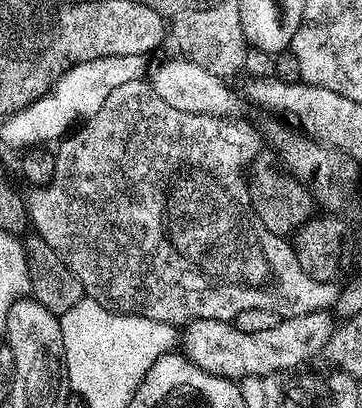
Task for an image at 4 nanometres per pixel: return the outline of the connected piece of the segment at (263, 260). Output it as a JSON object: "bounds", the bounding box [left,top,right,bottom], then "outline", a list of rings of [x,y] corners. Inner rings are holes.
{"bounds":[27,79,339,327],"outline":[[[145,79],[115,87],[115,91],[111,91],[111,95],[103,99],[103,107],[99,107],[99,111],[95,111],[95,115],[84,122],[85,129],[66,136],[56,146],[55,175],[51,183],[34,188],[30,192],[33,194],[28,194],[27,217],[32,228],[33,225],[37,228],[34,229],[36,236],[51,243],[59,259],[63,259],[63,263],[67,263],[70,271],[81,280],[86,294],[111,312],[145,316],[147,319],[161,320],[163,323],[181,327],[195,319],[232,322],[239,315],[239,311],[248,309],[271,311],[281,319],[328,310],[339,292],[338,286],[332,281],[311,279],[311,275],[303,271],[292,244],[286,238],[267,231],[267,227],[263,227],[260,217],[251,208],[249,183],[246,174],[241,174],[241,169],[246,170],[252,164],[254,157],[262,152],[263,145],[255,126],[237,120],[178,111],[171,107],[171,103],[163,103],[163,99],[153,93],[150,82]]]}

